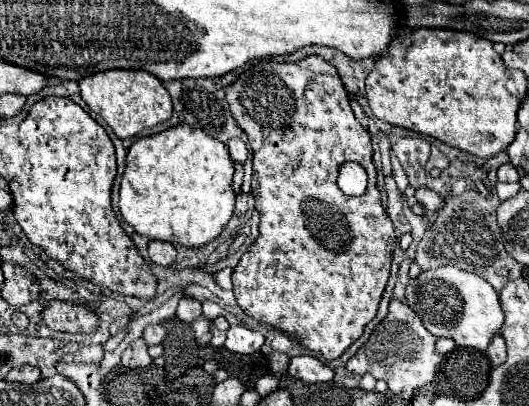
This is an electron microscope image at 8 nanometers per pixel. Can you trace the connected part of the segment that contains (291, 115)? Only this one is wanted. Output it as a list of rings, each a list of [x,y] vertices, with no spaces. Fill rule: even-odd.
[[[308,56],[302,62],[296,64],[286,64],[286,62],[256,62],[252,66],[246,68],[246,72],[254,72],[254,74],[242,74],[238,78],[238,82],[230,88],[226,88],[226,100],[230,106],[230,112],[234,116],[234,120],[238,122],[238,126],[246,132],[252,154],[254,154],[254,176],[252,176],[252,194],[256,200],[256,210],[260,212],[260,236],[248,246],[248,252],[240,258],[234,274],[232,274],[232,284],[234,284],[234,296],[240,304],[240,308],[266,324],[272,324],[278,330],[290,332],[294,336],[298,336],[300,344],[306,346],[308,350],[316,352],[318,356],[322,356],[324,360],[336,360],[340,358],[364,332],[364,326],[376,316],[382,292],[386,288],[388,282],[388,274],[390,274],[390,262],[392,262],[392,250],[396,248],[396,238],[394,238],[394,228],[392,222],[382,206],[380,200],[380,190],[378,190],[378,170],[372,162],[372,140],[370,134],[358,124],[352,108],[350,108],[350,96],[338,76],[338,72],[334,72],[322,58],[318,56]],[[344,162],[358,162],[366,168],[368,172],[368,188],[362,196],[346,196],[340,192],[340,188],[336,186],[336,176],[338,176],[338,168]]]

